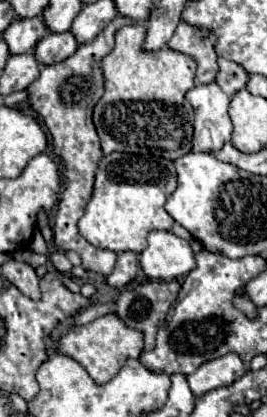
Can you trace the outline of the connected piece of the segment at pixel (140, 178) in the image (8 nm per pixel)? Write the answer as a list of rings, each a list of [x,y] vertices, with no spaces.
[[[129,153],[105,155],[95,175],[95,191],[87,203],[85,215],[79,219],[79,233],[95,247],[141,253],[151,231],[171,231],[173,217],[165,211],[167,197],[177,187],[173,161],[143,159]]]

